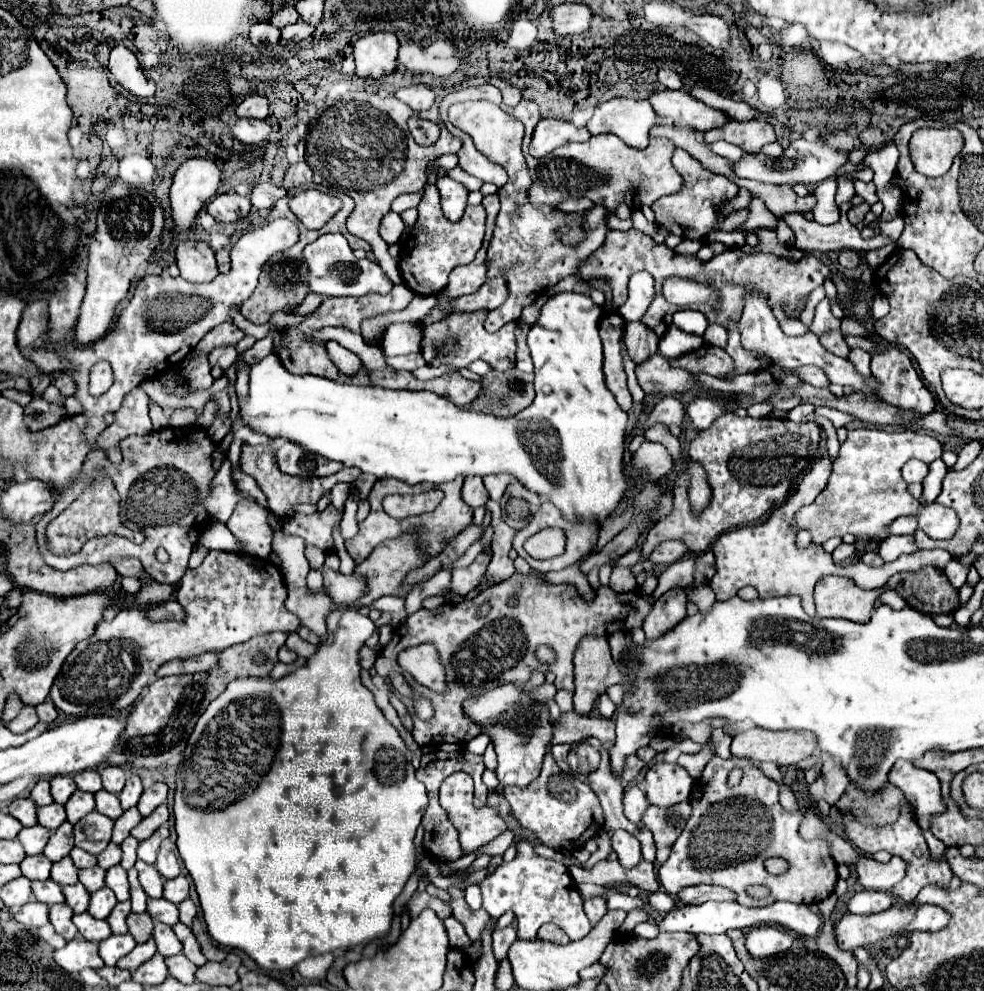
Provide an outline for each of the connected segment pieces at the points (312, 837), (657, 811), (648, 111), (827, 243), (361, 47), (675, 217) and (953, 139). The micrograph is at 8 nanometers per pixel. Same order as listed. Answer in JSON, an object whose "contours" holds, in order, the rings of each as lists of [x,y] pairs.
{"contours":[[[[324,566],[320,568],[320,572],[330,598],[336,604],[336,610],[330,612],[326,618],[328,622],[326,644],[322,644],[318,652],[304,666],[300,666],[298,670],[294,670],[292,674],[280,680],[274,678],[232,680],[226,686],[226,692],[222,692],[198,718],[196,728],[188,738],[188,746],[184,752],[186,758],[176,774],[176,800],[174,800],[174,818],[176,818],[176,834],[178,834],[176,844],[184,860],[184,866],[194,880],[208,934],[220,946],[238,948],[246,952],[262,970],[290,970],[308,956],[346,950],[362,942],[386,938],[394,914],[392,904],[418,864],[418,850],[414,844],[414,836],[416,836],[416,828],[420,826],[422,814],[428,806],[426,790],[422,782],[418,782],[414,776],[414,766],[412,766],[414,754],[406,748],[398,730],[384,718],[384,714],[374,702],[374,694],[360,682],[358,650],[376,632],[376,624],[368,616],[362,616],[358,614],[358,610],[354,610],[354,600],[358,600],[364,594],[364,578],[354,574],[344,576]]],[[[680,802],[670,808],[648,806],[642,822],[654,834],[656,860],[660,864],[668,860],[670,848],[672,848],[674,840],[680,836],[688,818],[690,818],[690,804],[688,802]]],[[[612,98],[596,106],[588,130],[590,134],[616,134],[624,144],[642,150],[648,146],[648,132],[656,124],[658,114],[648,98]]],[[[788,213],[781,217],[796,236],[796,246],[800,250],[816,250],[816,252],[832,252],[850,248],[856,252],[880,249],[890,242],[888,236],[876,234],[874,238],[864,239],[860,230],[848,222],[846,214],[840,218],[838,224],[822,226],[818,222],[806,220],[800,213]]],[[[374,32],[354,42],[354,62],[358,76],[382,78],[396,66],[398,38],[392,32]]],[[[676,148],[672,164],[678,170],[678,174],[682,176],[682,188],[674,196],[662,196],[652,204],[652,210],[656,214],[656,224],[678,236],[686,236],[692,240],[706,238],[716,228],[720,206],[730,202],[738,194],[738,186],[734,182],[730,182],[728,178],[706,170],[696,158],[692,158],[682,148]]],[[[920,128],[912,134],[910,156],[918,172],[936,178],[948,172],[962,146],[964,138],[956,128]]]]}

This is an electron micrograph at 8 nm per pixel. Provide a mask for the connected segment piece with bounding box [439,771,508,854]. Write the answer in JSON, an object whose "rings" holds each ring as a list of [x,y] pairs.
{"rings":[[[455,772],[446,778],[439,789],[439,800],[443,808],[448,811],[451,823],[460,832],[460,844],[464,848],[464,854],[476,852],[480,846],[492,842],[496,836],[500,836],[508,826],[504,818],[498,814],[496,808],[482,806],[476,808],[472,804],[473,779],[465,772]]]}

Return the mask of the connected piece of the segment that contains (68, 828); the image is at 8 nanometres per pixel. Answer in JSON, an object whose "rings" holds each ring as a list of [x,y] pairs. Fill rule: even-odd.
{"rings":[[[64,822],[58,830],[52,832],[46,848],[44,848],[44,856],[52,862],[58,862],[60,858],[68,856],[70,850],[74,848],[74,838],[72,838],[72,824]]]}

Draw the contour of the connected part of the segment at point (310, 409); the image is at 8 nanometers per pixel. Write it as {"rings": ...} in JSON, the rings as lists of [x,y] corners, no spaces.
{"rings":[[[560,292],[542,306],[540,318],[526,338],[534,360],[536,398],[526,410],[514,414],[514,418],[492,418],[492,414],[464,410],[454,406],[450,398],[434,392],[354,386],[310,374],[294,376],[282,366],[276,354],[266,356],[250,368],[250,394],[246,400],[240,400],[240,414],[254,432],[270,438],[288,438],[310,452],[338,460],[344,466],[356,466],[378,478],[396,478],[406,484],[442,484],[456,476],[510,474],[530,492],[546,496],[568,522],[574,522],[576,514],[576,522],[594,522],[600,526],[616,512],[628,490],[624,474],[626,412],[614,402],[614,396],[610,396],[604,384],[602,342],[598,336],[600,314],[602,308],[588,294],[578,292]]]}

